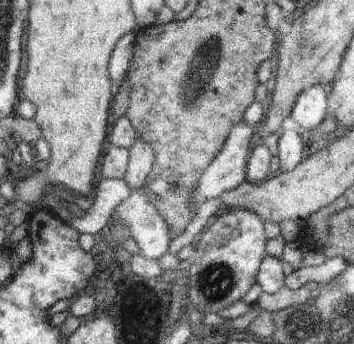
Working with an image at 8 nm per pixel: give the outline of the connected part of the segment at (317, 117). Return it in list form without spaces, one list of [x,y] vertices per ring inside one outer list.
[[[317,85],[304,90],[295,101],[290,116],[302,130],[313,130],[320,126],[329,113],[327,109],[327,87]]]

